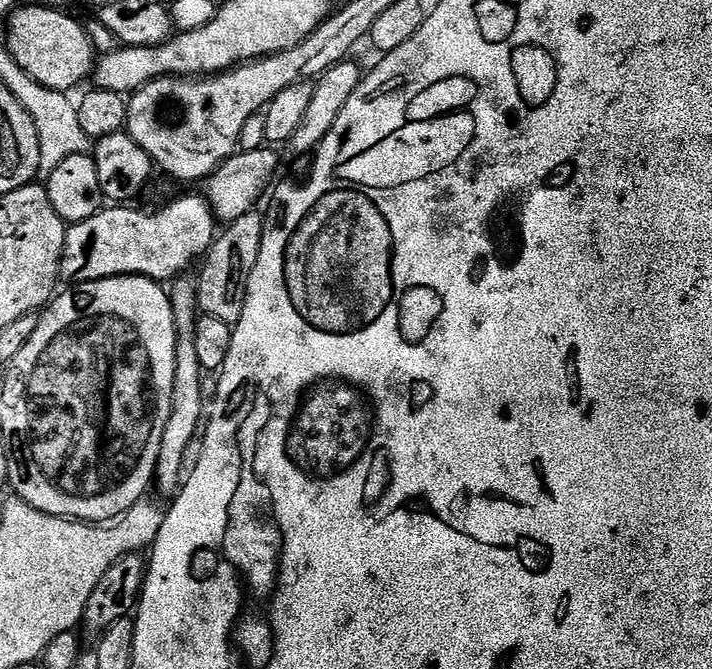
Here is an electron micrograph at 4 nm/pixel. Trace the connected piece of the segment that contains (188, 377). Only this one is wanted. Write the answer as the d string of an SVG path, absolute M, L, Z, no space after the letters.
M184 274L171 281L168 292L168 301L171 302L174 310L174 326L176 327L176 369L174 370L172 409L170 418L166 422L166 430L162 430L162 446L156 463L154 484L155 487L158 486L169 494L175 493L181 487L182 477L186 472L183 466L183 454L186 452L186 446L197 439L198 429L201 427L202 417L206 412L206 396L204 400L204 388L200 385L202 369L198 362L196 347L194 347L194 330L198 319L197 281L193 277L191 280L190 277L191 275Z

